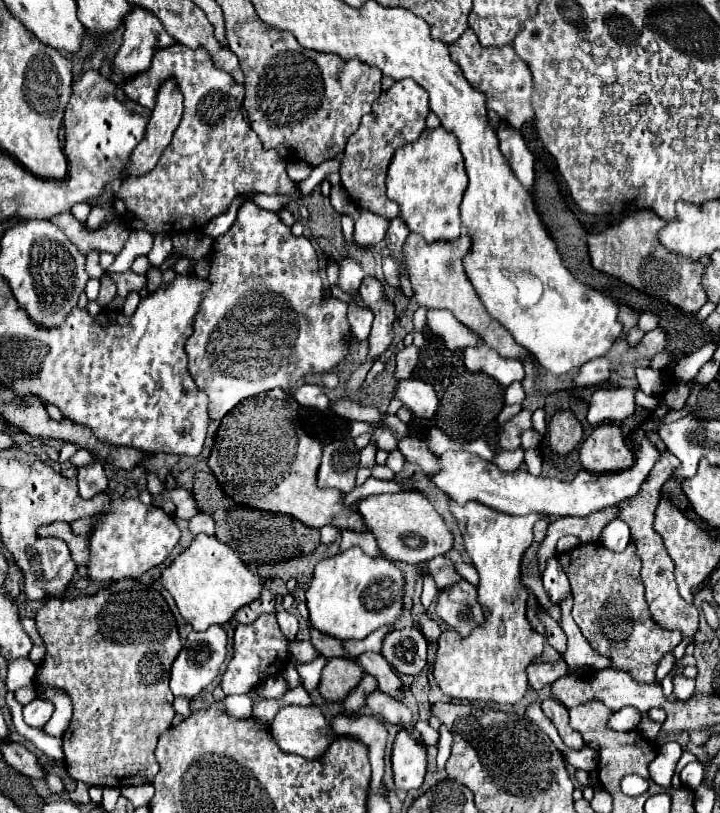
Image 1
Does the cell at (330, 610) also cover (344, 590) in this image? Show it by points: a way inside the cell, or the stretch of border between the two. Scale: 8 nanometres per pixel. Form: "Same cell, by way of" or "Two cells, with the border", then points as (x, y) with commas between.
Same cell, by way of (334, 598)

